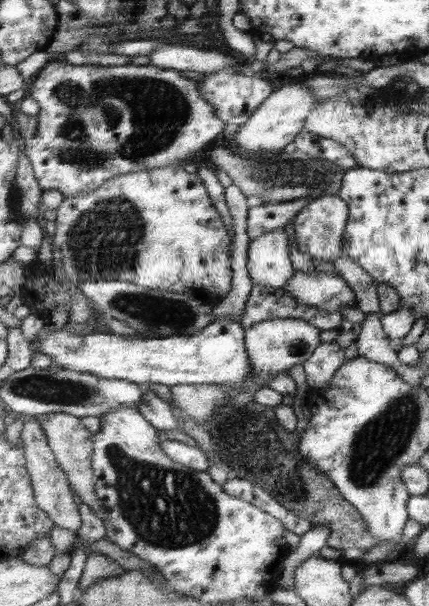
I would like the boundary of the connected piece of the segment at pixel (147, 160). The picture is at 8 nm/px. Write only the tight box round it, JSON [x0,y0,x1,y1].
[22,61,224,198]

